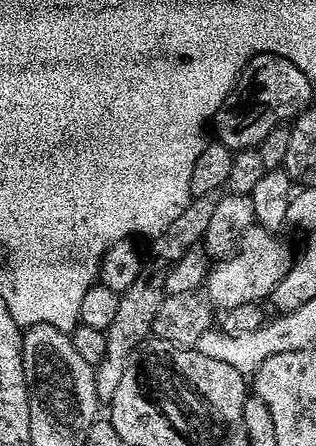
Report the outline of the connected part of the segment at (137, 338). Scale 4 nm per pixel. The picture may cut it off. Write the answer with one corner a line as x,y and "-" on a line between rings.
140,276
125,293
119,295
117,304
117,316
113,316
113,324
107,329
107,343
105,344
105,356
95,367
95,388
100,403
110,404
113,400
113,392
117,392
117,383
121,381
124,366
128,365
129,359
134,355
135,349
146,342
152,333
151,325
158,308
165,297
163,282
159,278
147,278

